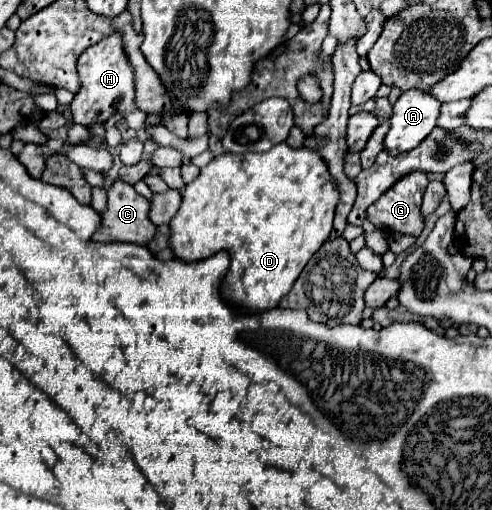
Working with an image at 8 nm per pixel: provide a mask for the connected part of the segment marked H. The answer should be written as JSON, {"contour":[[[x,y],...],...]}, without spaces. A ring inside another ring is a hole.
{"contour":[[[113,33],[99,43],[85,49],[77,61],[79,77],[81,77],[81,89],[77,91],[75,99],[71,101],[73,111],[73,123],[79,125],[93,125],[93,123],[105,123],[111,115],[119,113],[123,115],[125,123],[133,129],[145,127],[145,113],[139,111],[135,105],[135,71],[127,59],[127,53],[123,49],[121,33]]]}

